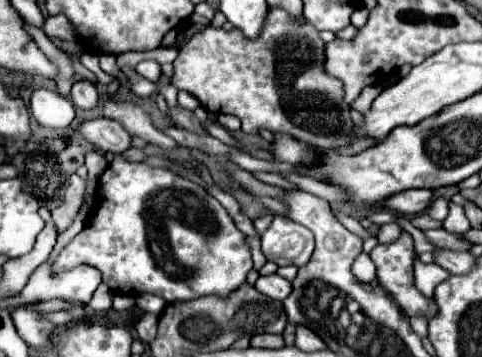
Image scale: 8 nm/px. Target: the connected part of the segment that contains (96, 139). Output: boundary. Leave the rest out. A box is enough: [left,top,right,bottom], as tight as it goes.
[79,119,131,153]

